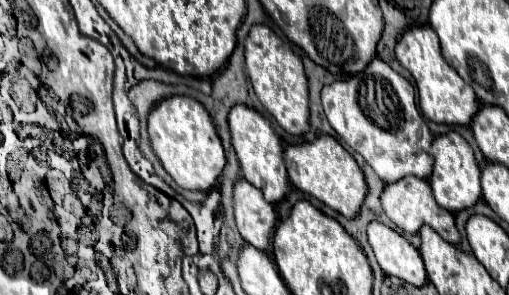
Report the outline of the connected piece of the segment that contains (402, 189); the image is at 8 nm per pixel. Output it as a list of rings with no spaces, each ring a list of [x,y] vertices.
[[[405,176],[393,184],[385,184],[385,190],[381,192],[381,206],[387,214],[387,218],[397,224],[403,232],[407,234],[415,234],[423,224],[429,224],[431,228],[437,230],[437,234],[441,238],[445,238],[451,244],[459,244],[459,232],[455,228],[455,218],[451,212],[443,210],[433,194],[431,194],[431,186],[427,180],[417,178],[417,176]]]

